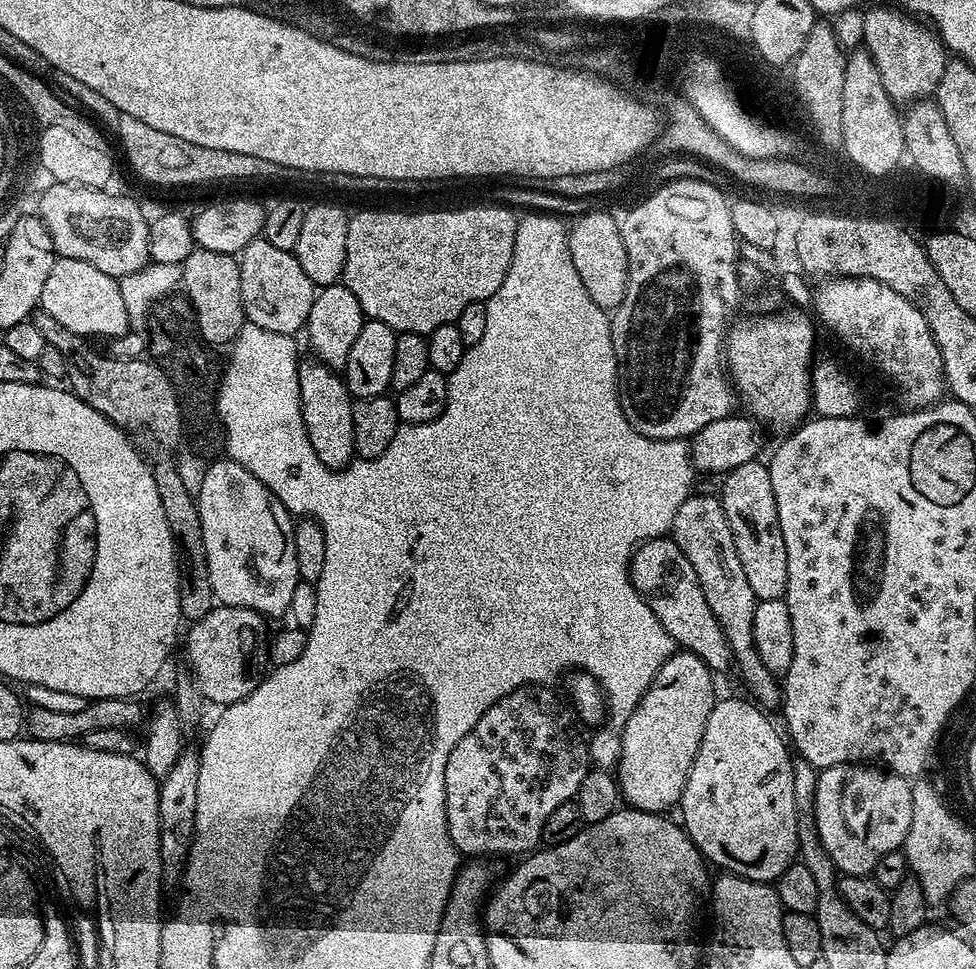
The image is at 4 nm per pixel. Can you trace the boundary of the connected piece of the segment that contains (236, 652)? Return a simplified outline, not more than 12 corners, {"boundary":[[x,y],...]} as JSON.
{"boundary":[[254,610],[191,621],[188,664],[205,701],[260,685],[270,631]]}

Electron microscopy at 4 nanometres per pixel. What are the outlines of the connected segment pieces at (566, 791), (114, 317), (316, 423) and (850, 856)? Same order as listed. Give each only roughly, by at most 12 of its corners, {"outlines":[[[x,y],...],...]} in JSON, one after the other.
{"outlines":[[[525,684],[450,750],[457,853],[516,857],[575,801],[590,748]],[[56,259],[40,308],[85,338],[130,328],[117,277]],[[299,361],[310,446],[328,468],[356,456],[354,397],[337,369]],[[879,766],[817,775],[816,833],[867,876],[908,837],[912,785]]]}

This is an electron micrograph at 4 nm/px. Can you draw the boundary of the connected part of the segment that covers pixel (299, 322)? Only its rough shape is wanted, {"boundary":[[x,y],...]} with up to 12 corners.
{"boundary":[[295,251],[238,259],[247,323],[299,333],[318,288]]}

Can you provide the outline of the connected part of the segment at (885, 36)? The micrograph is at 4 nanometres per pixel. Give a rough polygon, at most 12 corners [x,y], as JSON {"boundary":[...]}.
{"boundary":[[867,9],[863,47],[892,101],[931,97],[950,59],[925,21]]}

